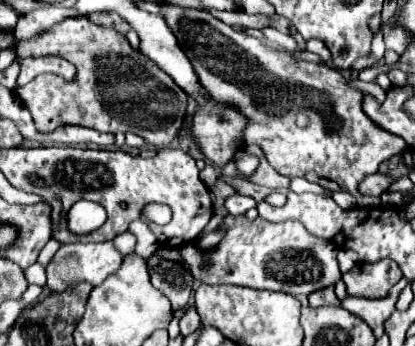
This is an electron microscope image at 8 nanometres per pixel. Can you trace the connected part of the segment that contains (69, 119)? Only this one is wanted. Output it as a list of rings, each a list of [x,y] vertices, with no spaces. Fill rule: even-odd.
[[[85,16],[69,18],[25,42],[17,42],[17,54],[61,54],[77,66],[77,78],[73,82],[61,76],[43,74],[31,84],[17,88],[17,96],[27,106],[39,132],[47,134],[59,126],[73,124],[111,134],[133,132],[145,138],[151,146],[163,148],[177,136],[183,124],[187,94],[173,82],[173,78],[167,76],[153,60],[135,52],[121,32],[101,28]],[[47,36],[55,38],[55,46],[45,44]]]

